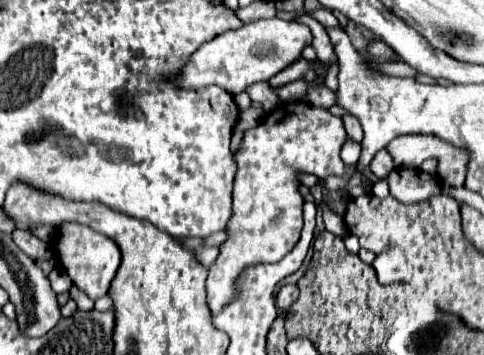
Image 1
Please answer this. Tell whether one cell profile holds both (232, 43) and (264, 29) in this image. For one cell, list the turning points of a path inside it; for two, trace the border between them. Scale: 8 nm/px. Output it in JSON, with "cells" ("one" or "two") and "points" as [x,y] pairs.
{"cells":"one","points":[[249,42]]}

